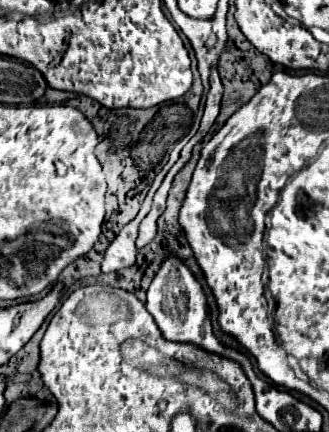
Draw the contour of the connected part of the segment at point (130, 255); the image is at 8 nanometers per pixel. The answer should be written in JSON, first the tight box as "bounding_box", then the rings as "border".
{"bounding_box":[102,191,156,273],"border":[[[150,191],[146,195],[140,213],[126,227],[122,227],[122,231],[108,245],[104,259],[102,259],[102,273],[110,273],[110,271],[118,271],[118,269],[134,265],[134,261],[136,261],[136,229],[138,229],[140,221],[148,215],[154,193],[156,191]]]}

